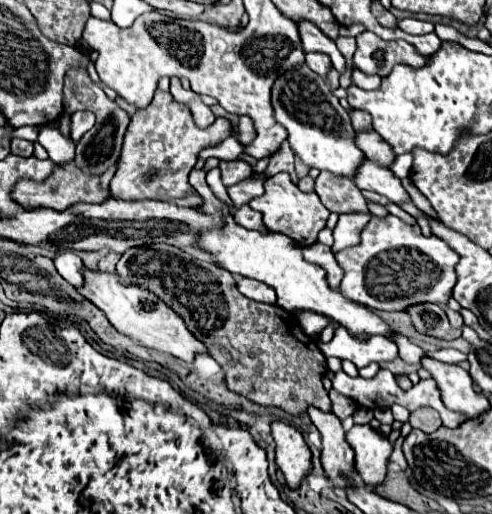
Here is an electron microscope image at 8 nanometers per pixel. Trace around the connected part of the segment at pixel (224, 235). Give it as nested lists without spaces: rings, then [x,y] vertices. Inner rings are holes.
[[[208,175],[206,181],[210,185],[212,193],[222,203],[226,203],[230,207],[230,213],[224,217],[224,225],[214,227],[210,231],[200,231],[198,241],[196,241],[196,247],[210,253],[212,261],[218,267],[230,271],[232,275],[242,275],[242,277],[256,279],[256,281],[270,285],[276,291],[276,297],[278,297],[276,303],[286,311],[304,309],[304,311],[320,313],[320,315],[328,317],[330,321],[334,321],[336,325],[348,329],[348,333],[356,339],[370,339],[372,335],[392,337],[392,329],[372,309],[368,309],[360,303],[354,303],[354,301],[346,299],[344,295],[340,295],[336,289],[332,289],[326,281],[326,271],[320,265],[308,263],[302,257],[302,247],[298,247],[298,243],[292,243],[292,239],[288,239],[286,235],[280,235],[280,233],[248,231],[248,229],[240,227],[238,223],[234,223],[234,205],[226,193],[222,177]]]

